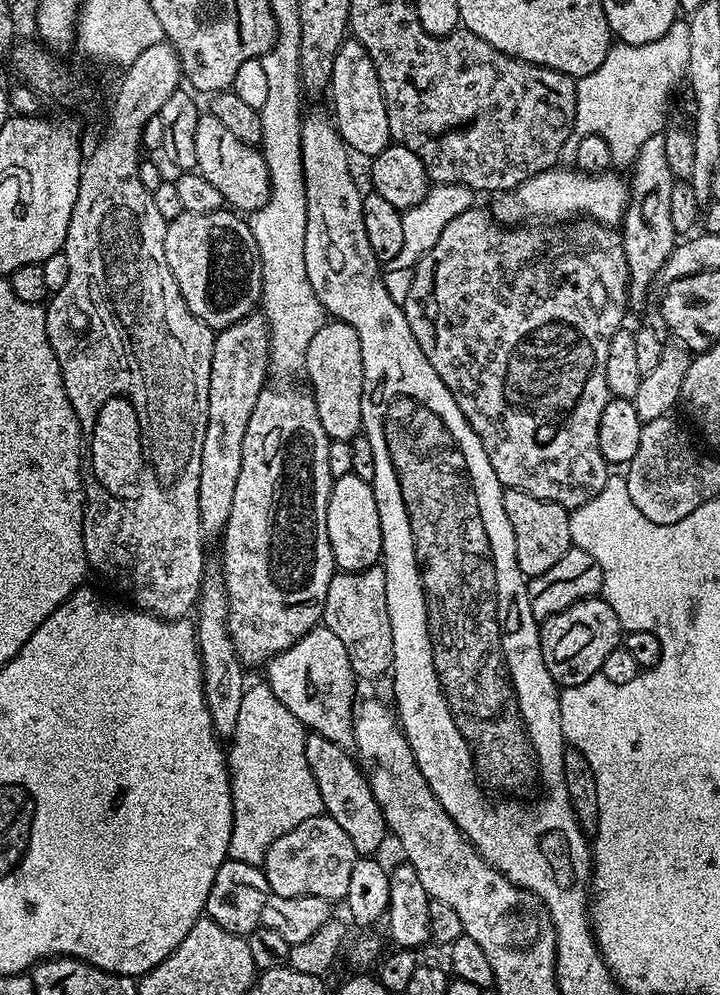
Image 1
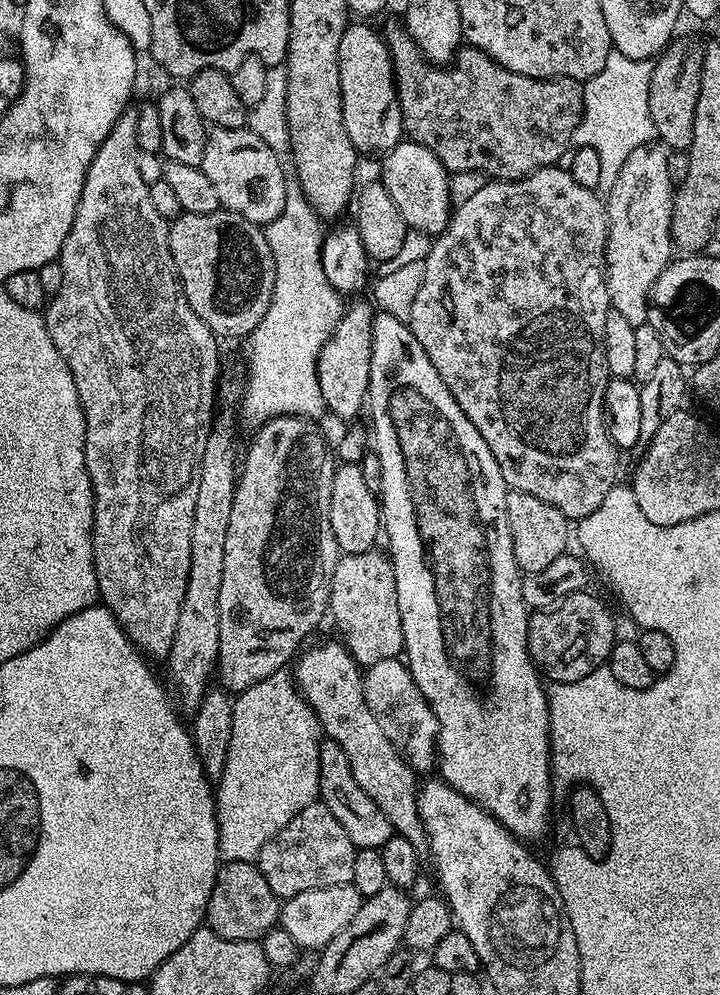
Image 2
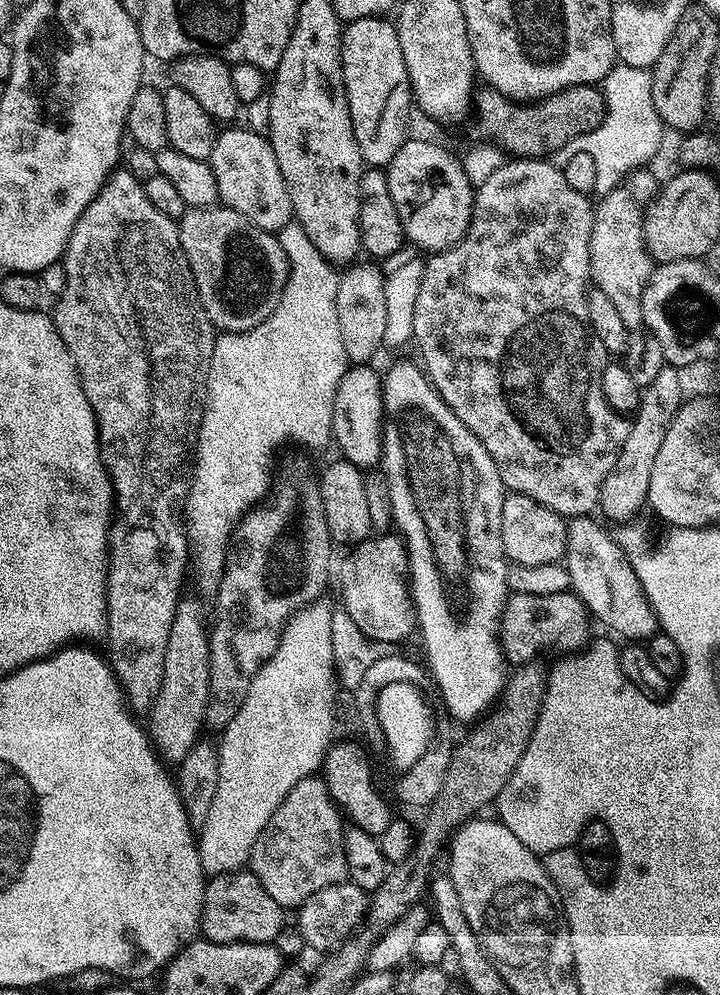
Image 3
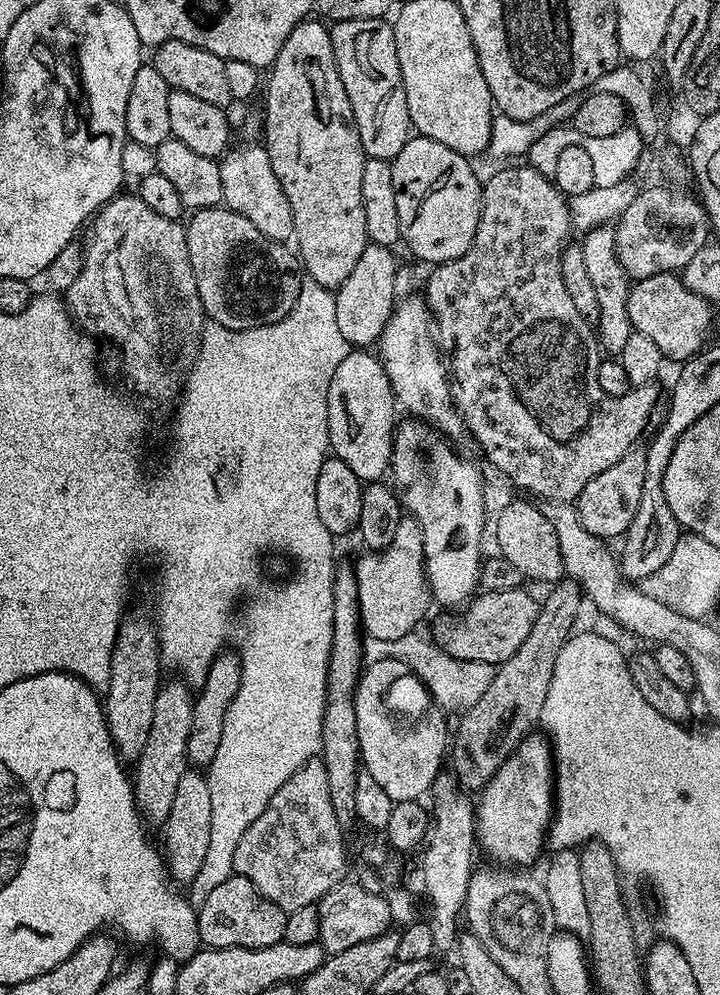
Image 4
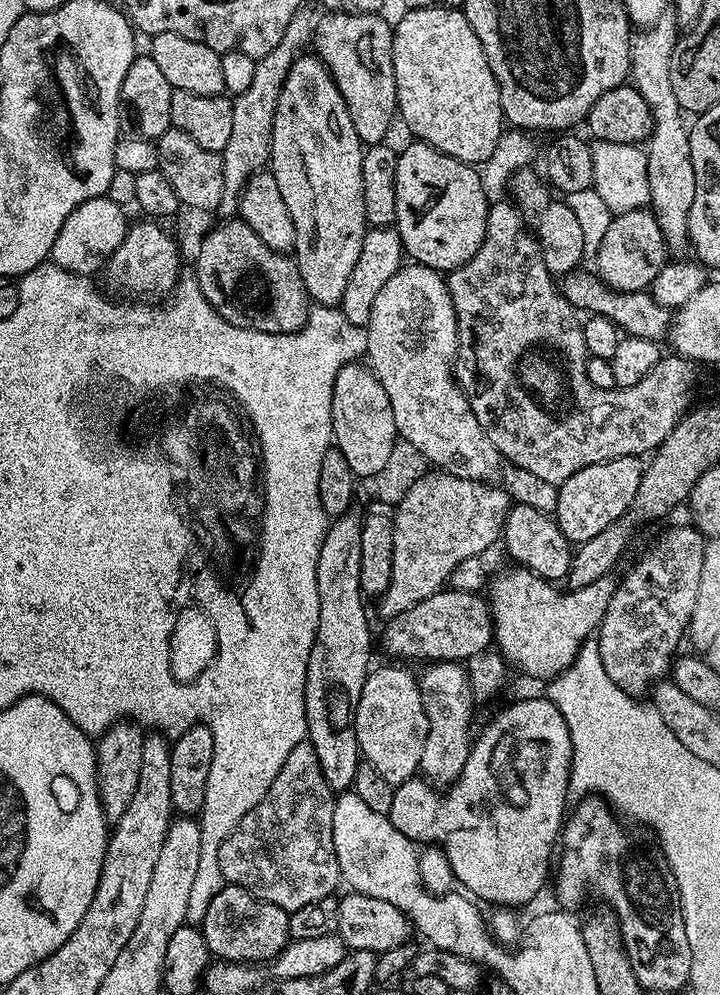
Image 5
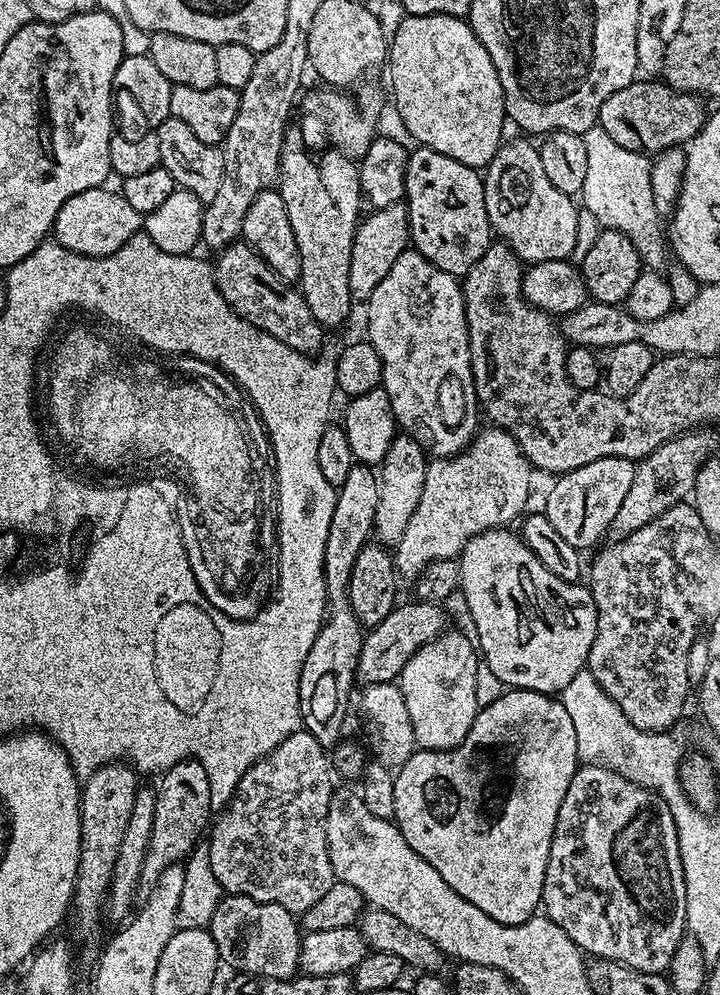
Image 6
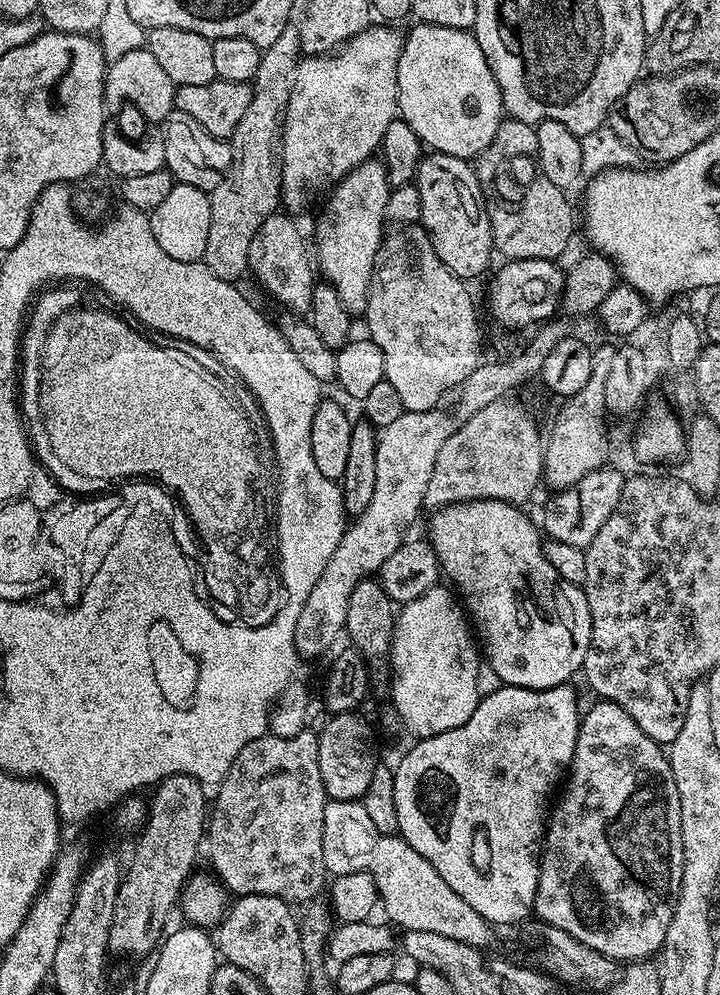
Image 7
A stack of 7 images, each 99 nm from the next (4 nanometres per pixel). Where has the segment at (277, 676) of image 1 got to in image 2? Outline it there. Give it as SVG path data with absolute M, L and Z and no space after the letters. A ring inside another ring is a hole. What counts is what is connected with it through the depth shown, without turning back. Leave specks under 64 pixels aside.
M340 642L320 644L313 652L306 652L294 664L296 690L312 708L323 728L323 735L342 746L350 762L350 770L354 770L354 782L358 782L358 786L374 798L374 806L390 818L393 833L406 838L406 842L414 846L421 865L431 865L432 842L428 839L418 810L418 779L412 773L413 765L405 759L399 747L392 745L387 730L380 725L381 717L370 710L364 693L361 665Z

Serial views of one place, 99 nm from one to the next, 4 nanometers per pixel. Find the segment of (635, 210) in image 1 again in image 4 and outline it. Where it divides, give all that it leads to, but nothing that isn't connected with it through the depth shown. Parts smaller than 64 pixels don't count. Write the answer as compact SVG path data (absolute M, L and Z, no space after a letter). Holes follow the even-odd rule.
M612 226L595 228L583 237L584 265L594 285L594 294L598 294L600 318L598 321L598 340L604 343L605 353L618 354L622 346L626 346L626 338L630 338L632 323L628 313L628 294L630 291L630 277L627 270L618 262L616 253L616 230Z

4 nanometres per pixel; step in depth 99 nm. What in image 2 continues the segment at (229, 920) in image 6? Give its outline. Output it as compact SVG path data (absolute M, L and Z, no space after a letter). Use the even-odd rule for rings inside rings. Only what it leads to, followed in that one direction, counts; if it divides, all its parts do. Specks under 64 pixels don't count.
M252 862L221 863L216 870L214 890L210 890L208 903L207 927L227 940L264 939L271 928L277 927L280 918L281 901L270 890L266 878L262 878L259 867Z

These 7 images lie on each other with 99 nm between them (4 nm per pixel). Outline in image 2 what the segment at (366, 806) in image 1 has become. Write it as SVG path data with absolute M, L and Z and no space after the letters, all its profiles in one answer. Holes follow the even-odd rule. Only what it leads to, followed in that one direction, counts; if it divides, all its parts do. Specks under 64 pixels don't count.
M324 738L320 742L320 753L318 754L318 778L320 787L318 789L319 799L338 818L338 823L342 825L342 830L350 837L350 842L359 850L363 848L373 848L379 850L384 843L393 836L390 826L390 818L374 806L374 798L354 782L354 770L350 770L350 762L346 754L342 751L342 746Z

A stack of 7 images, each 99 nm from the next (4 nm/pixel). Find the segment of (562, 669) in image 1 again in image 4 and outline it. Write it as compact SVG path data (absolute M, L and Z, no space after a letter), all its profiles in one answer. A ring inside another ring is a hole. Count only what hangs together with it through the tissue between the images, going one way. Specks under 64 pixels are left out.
M518 587L508 591L481 591L459 614L442 614L432 630L433 641L460 661L503 664L522 646L541 610L539 599L525 590Z

